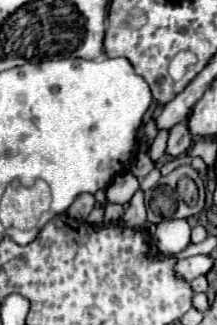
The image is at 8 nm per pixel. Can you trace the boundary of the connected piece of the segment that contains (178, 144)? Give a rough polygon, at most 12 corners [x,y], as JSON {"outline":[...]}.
{"outline":[[188,116],[172,126],[166,152],[180,156],[192,146]]}

